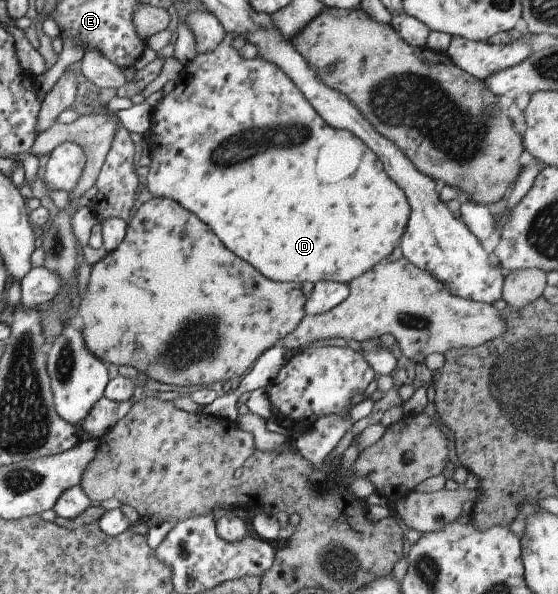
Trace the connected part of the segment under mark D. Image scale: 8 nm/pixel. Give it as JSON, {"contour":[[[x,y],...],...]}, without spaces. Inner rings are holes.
{"contour":[[[228,31],[224,34],[222,42],[212,52],[196,54],[192,60],[188,60],[173,80],[174,90],[166,94],[153,108],[149,127],[150,134],[148,134],[148,145],[153,149],[150,149],[152,158],[150,158],[150,165],[146,172],[145,188],[151,197],[171,199],[182,206],[182,209],[194,214],[205,226],[208,226],[208,229],[224,244],[227,250],[230,250],[237,258],[244,260],[265,278],[298,285],[304,282],[315,284],[319,281],[348,283],[385,259],[401,239],[409,218],[406,198],[385,174],[378,158],[358,138],[347,131],[328,126],[307,102],[303,93],[281,69],[276,67],[275,63],[261,57],[244,60],[232,46],[234,38],[235,36]],[[282,138],[290,140],[292,144],[284,142],[286,144],[284,146],[282,142],[276,142]]]}

